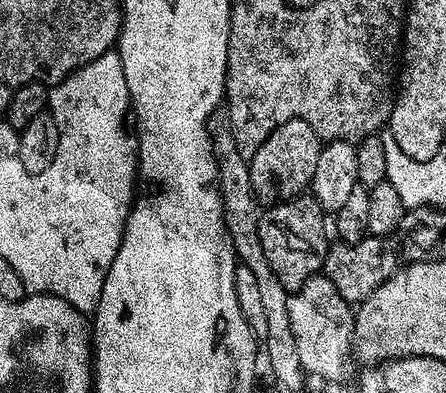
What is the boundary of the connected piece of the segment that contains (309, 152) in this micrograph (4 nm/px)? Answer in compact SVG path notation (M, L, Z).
M301 118L286 120L278 129L272 130L270 136L254 152L249 161L250 184L256 194L257 202L261 204L275 204L288 202L290 199L303 195L312 185L314 168L318 168L318 156L322 140Z

